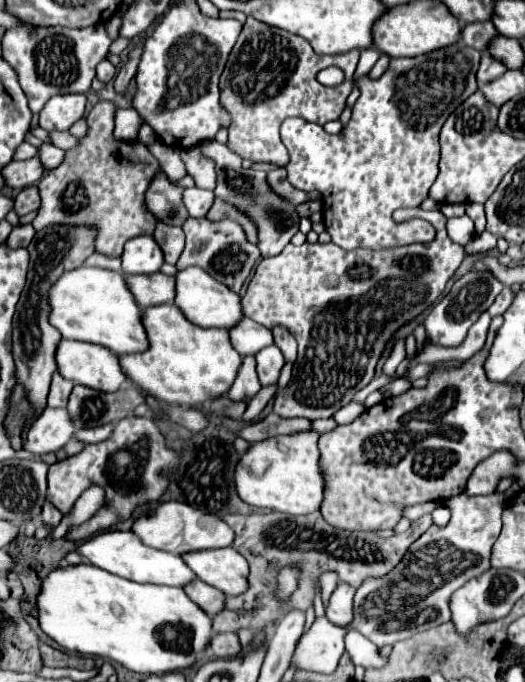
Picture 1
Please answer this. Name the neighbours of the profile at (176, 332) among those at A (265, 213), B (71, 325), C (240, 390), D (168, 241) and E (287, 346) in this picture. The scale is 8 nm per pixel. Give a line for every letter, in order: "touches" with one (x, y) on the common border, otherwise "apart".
A: apart
B: touches (146, 337)
C: touches (236, 376)
D: apart
E: apart

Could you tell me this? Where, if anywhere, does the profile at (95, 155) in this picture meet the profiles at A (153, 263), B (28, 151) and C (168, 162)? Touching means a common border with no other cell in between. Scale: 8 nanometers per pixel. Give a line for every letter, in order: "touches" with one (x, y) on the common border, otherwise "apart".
A: touches (133, 237)
B: apart
C: touches (155, 157)

